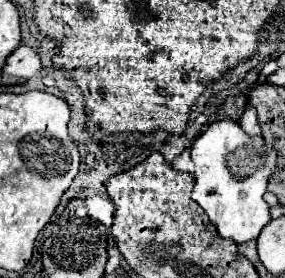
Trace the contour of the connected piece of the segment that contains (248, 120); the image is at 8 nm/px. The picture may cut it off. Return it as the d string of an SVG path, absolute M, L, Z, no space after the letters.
M247 105L247 109L245 109L243 115L241 115L241 127L243 127L243 131L247 131L249 135L261 133L259 123L257 123L257 111L255 111L255 107L249 107L249 105Z

